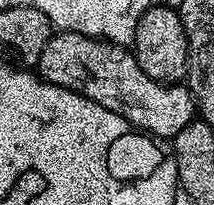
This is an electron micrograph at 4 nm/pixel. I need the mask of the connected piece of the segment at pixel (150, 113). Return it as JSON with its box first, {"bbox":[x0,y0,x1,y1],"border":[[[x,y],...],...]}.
{"bbox":[36,32,196,139],"border":[[[55,32],[48,47],[40,51],[36,72],[43,81],[73,89],[75,93],[100,103],[100,107],[108,107],[108,111],[120,115],[135,129],[159,139],[173,139],[196,117],[195,99],[185,84],[164,85],[144,75],[129,48],[105,39]]]}

